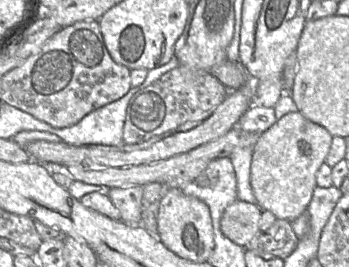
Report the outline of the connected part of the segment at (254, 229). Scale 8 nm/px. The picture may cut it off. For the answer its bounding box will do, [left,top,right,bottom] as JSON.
[220,200,262,247]

